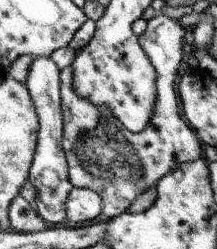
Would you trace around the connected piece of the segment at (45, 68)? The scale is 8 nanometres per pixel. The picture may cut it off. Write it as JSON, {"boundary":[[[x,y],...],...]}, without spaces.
{"boundary":[[[35,57],[28,68],[28,75],[25,81],[28,95],[34,105],[36,117],[38,117],[38,133],[36,147],[28,171],[28,181],[35,189],[34,209],[46,223],[60,223],[66,217],[64,201],[73,185],[68,179],[68,165],[61,147],[62,120],[59,100],[59,68],[56,63],[46,57]]]}

